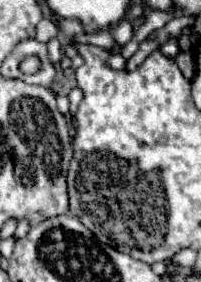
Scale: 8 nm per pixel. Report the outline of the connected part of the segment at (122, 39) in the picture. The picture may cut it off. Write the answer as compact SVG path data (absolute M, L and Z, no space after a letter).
M121 21L116 25L113 25L113 37L114 40L120 45L124 46L131 40L133 36L133 27L129 21Z

